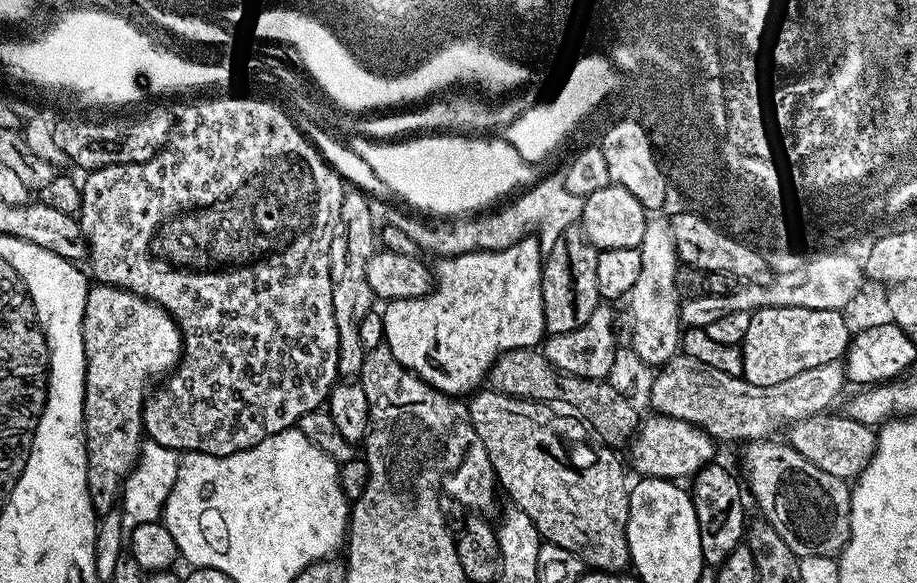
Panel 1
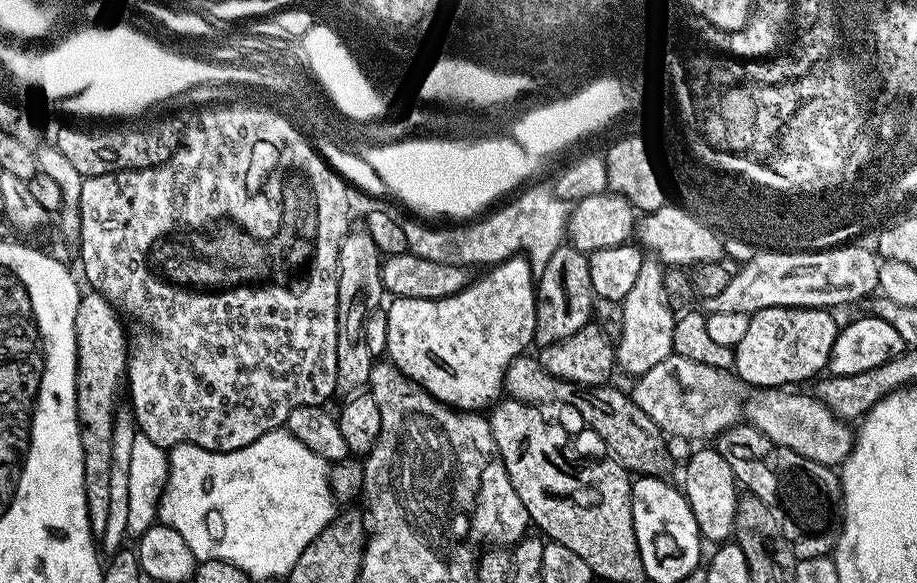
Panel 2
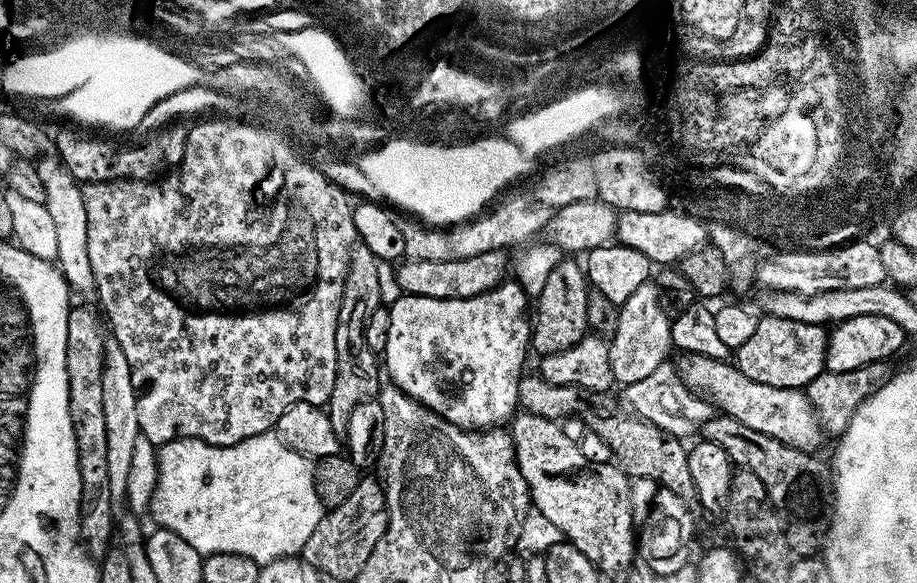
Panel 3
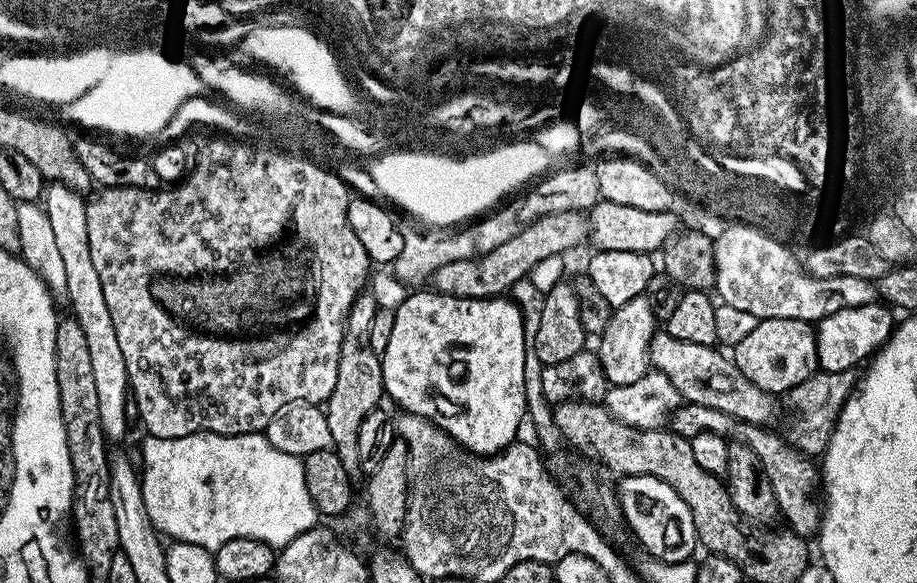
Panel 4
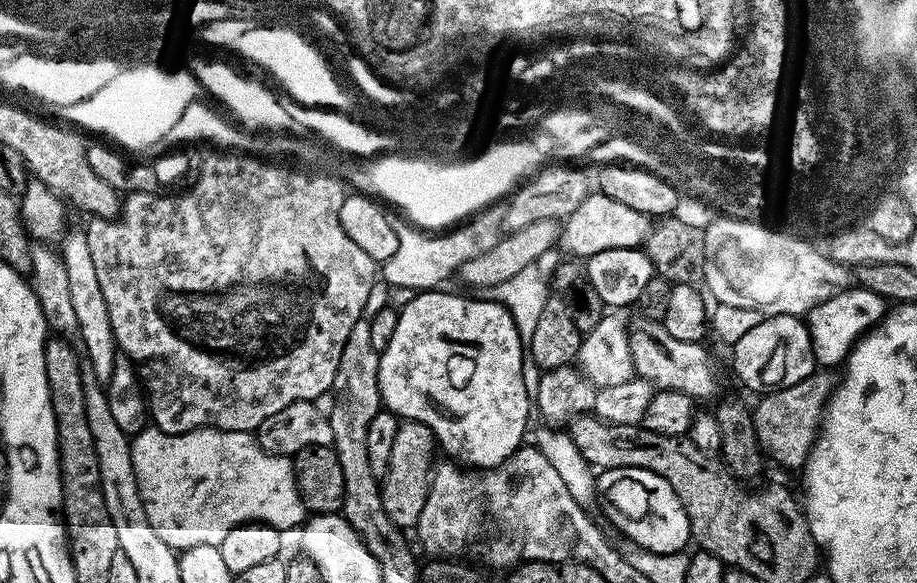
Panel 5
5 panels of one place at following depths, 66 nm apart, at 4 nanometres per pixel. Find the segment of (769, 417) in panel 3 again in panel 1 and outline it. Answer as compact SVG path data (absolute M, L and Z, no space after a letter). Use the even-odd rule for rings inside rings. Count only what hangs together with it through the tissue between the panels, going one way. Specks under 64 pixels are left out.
M819 412L816 416L807 416L795 421L786 436L787 443L791 444L802 458L814 462L818 470L826 470L826 474L834 474L834 478L852 482L866 470L876 449L877 433L871 427L847 414L832 416L828 412Z

